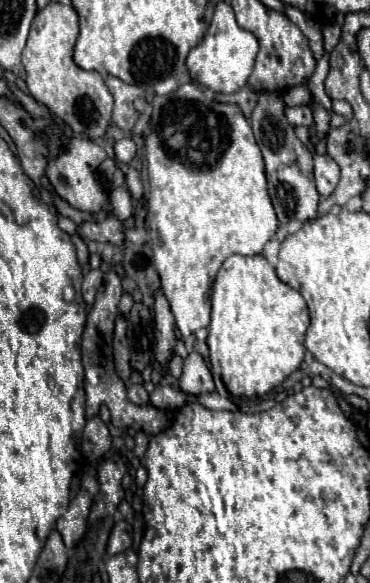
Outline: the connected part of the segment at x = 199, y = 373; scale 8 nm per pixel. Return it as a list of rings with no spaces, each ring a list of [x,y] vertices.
[[[196,350],[188,352],[188,356],[184,358],[184,370],[178,382],[180,390],[188,394],[206,394],[215,390],[212,374]]]

